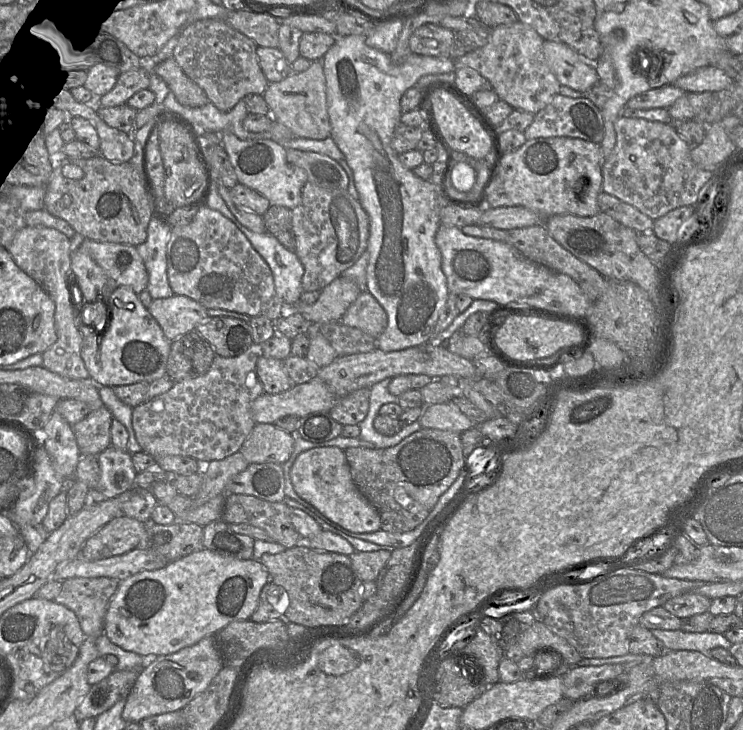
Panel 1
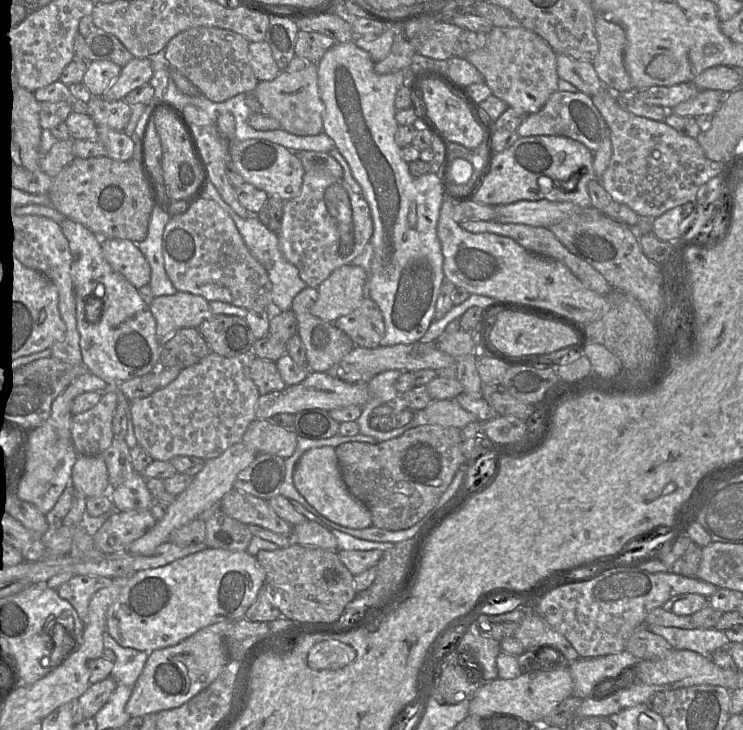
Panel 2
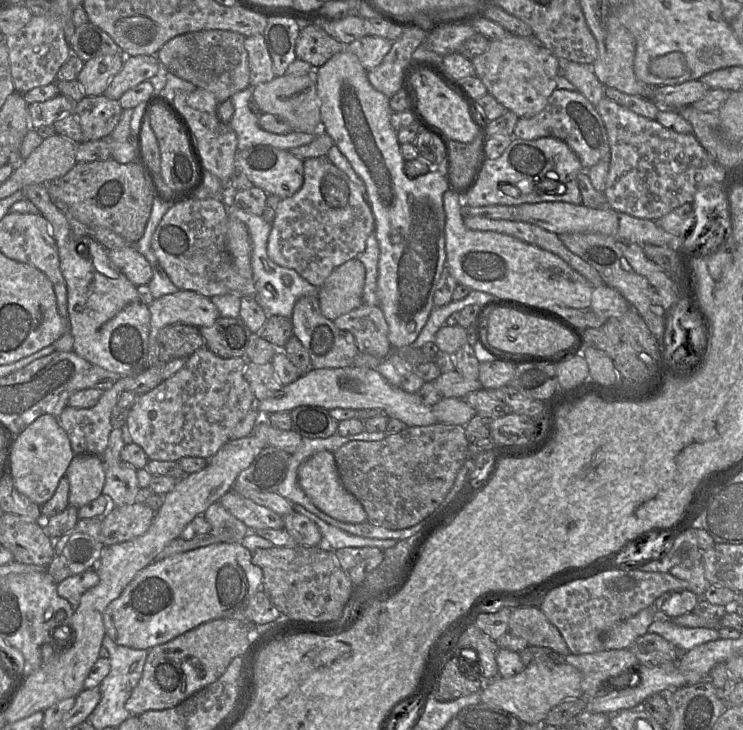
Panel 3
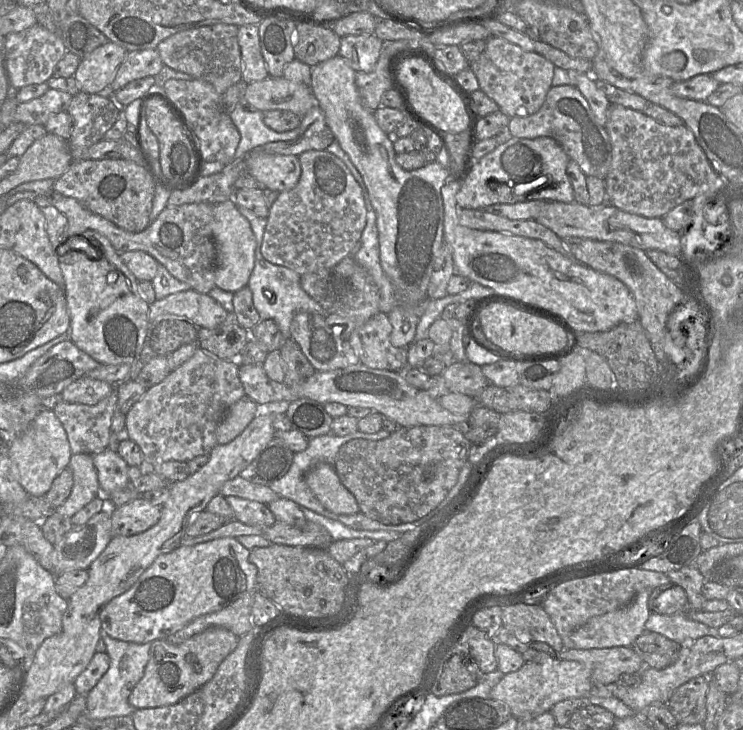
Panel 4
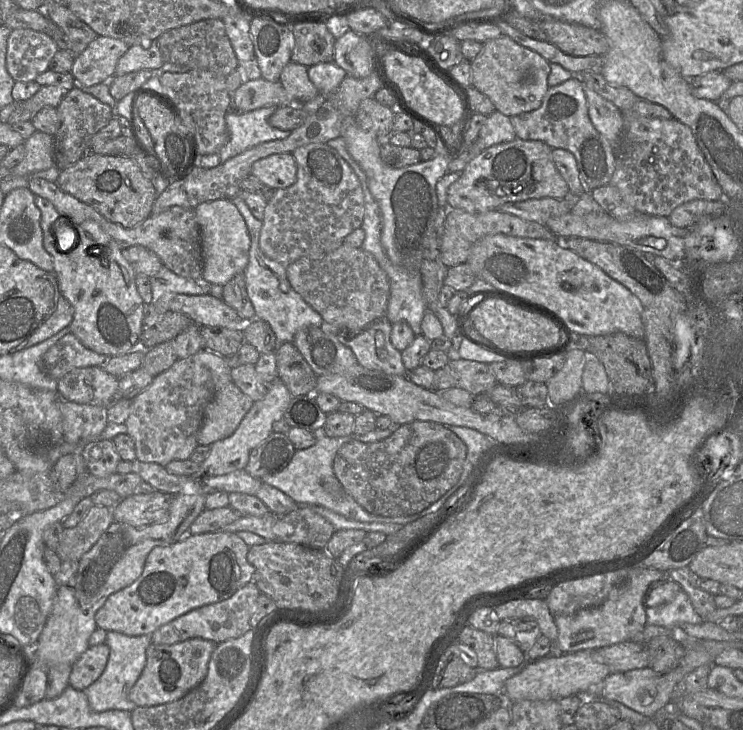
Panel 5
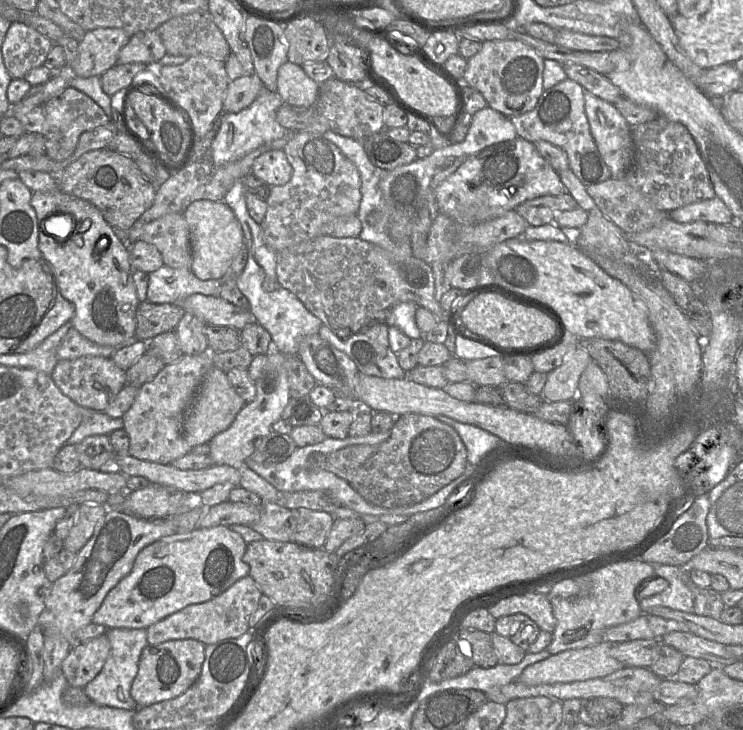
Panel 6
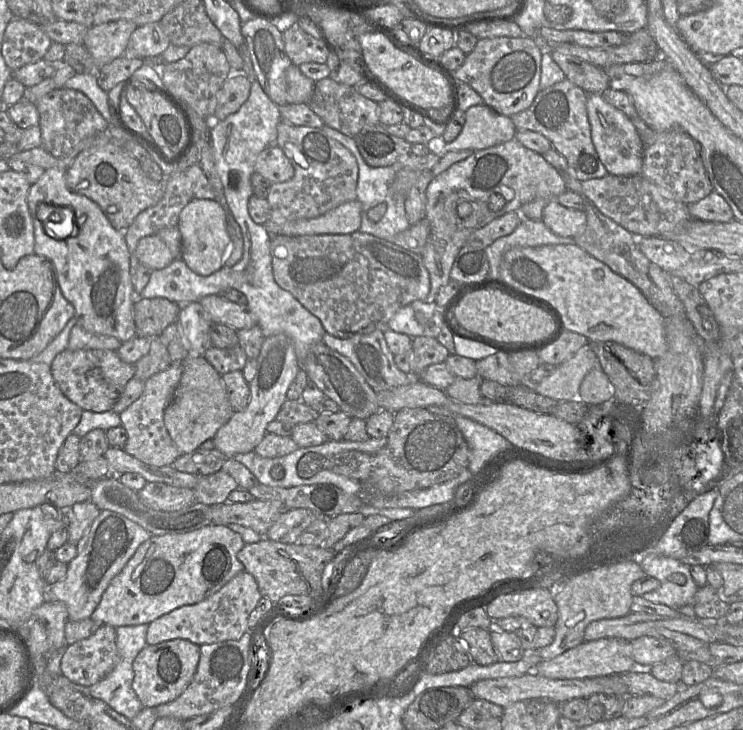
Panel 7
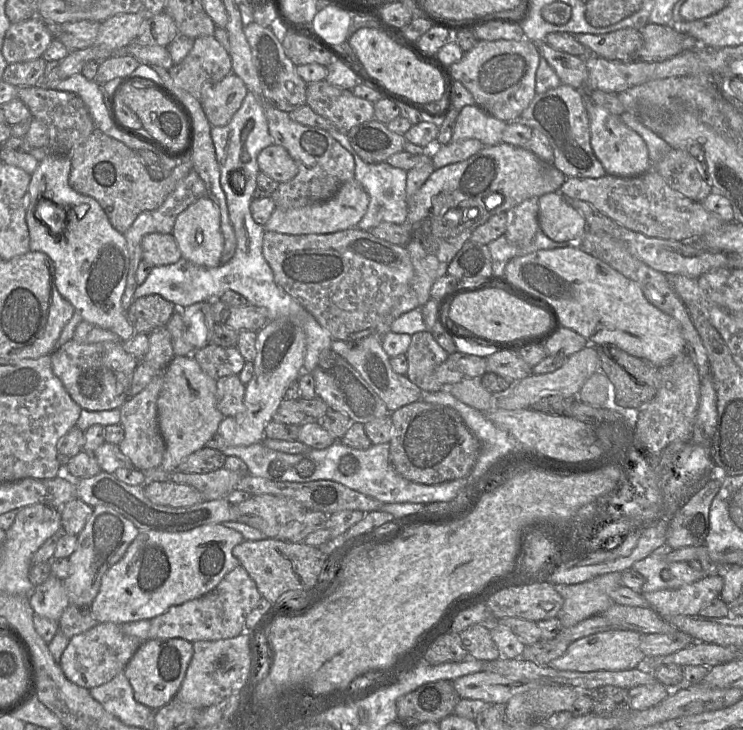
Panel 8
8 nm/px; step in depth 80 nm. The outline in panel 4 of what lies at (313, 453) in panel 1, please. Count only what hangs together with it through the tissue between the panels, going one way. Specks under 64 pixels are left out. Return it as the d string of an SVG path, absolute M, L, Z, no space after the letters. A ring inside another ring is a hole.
M332 464L315 465L306 475L306 482L326 509L342 515L360 512L355 496L341 483Z

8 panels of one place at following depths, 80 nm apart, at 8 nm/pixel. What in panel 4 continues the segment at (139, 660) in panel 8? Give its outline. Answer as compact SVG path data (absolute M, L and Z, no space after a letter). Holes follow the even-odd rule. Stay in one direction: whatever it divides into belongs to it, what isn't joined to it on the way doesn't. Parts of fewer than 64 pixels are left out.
M212 626L212 627L207 628L206 630L204 630L201 633L193 635L189 639L187 639L184 642L179 643L179 644L170 644L166 640L155 640L155 641L151 642L151 648L149 650L149 660L145 666L143 677L136 684L136 686L133 688L133 690L128 698L128 702L130 703L130 705L132 705L136 709L168 706L168 705L172 705L172 704L179 702L180 700L182 700L183 698L185 698L188 695L190 695L191 693L196 691L198 688L203 686L206 682L208 682L209 680L212 679L212 677L216 673L221 662L236 648L238 639L239 639L239 637L236 636L235 634L233 634L228 629L226 629L224 627L220 627L220 626Z

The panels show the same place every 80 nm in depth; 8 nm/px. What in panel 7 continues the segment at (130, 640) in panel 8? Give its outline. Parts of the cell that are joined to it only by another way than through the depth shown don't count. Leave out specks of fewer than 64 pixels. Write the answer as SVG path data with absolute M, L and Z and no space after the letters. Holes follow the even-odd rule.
M102 624L91 636L66 646L61 671L71 682L90 687L106 677L119 660L116 628Z

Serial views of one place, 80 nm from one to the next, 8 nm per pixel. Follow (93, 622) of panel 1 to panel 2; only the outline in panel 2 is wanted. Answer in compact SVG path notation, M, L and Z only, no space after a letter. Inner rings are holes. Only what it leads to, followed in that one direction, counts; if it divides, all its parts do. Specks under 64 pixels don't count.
M75 575L58 589L58 595L67 600L76 610L84 623L88 614L88 606L93 595L112 583L111 578L91 575Z

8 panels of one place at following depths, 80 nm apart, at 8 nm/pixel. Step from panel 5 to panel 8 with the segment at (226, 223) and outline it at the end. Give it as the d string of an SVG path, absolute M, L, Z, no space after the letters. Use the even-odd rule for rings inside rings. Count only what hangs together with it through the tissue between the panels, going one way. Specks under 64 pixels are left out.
M207 196L196 200L177 216L172 235L183 259L206 268L220 265L223 250L220 211L218 206Z

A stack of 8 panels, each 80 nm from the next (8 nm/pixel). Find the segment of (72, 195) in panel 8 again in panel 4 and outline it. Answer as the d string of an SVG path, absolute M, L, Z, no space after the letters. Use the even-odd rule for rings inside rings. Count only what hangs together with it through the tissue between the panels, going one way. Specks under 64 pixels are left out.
M46 195L36 196L34 202L45 216L46 232L58 253L64 278L63 292L70 315L70 340L101 365L134 363L142 354L150 332L150 304L139 291L139 281L105 236L87 230L69 244L66 241L66 216Z

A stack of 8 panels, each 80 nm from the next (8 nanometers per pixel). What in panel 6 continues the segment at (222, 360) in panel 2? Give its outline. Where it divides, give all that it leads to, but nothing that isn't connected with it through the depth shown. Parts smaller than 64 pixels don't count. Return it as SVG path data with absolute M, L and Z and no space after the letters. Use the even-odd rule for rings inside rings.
M209 351L183 355L176 362L165 365L151 381L139 388L134 403L122 416L124 430L129 436L130 456L167 465L191 451L182 435L183 420L204 376L212 367L212 353Z

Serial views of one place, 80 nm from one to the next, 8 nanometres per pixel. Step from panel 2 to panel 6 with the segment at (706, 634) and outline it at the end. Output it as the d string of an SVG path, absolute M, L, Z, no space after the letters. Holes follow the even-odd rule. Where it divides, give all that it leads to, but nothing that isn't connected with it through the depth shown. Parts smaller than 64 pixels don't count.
M651 564L655 576L668 581L669 586L659 594L642 599L642 613L647 613L653 607L667 607L686 613L693 613L694 596L687 585L688 567Z

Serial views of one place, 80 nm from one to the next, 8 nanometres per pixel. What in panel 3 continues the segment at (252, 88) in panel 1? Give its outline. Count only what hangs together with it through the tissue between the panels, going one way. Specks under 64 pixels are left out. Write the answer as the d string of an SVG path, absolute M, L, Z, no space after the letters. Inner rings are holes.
M220 29L187 32L166 42L158 51L157 58L168 72L211 92L221 103L250 86L245 38L240 33Z

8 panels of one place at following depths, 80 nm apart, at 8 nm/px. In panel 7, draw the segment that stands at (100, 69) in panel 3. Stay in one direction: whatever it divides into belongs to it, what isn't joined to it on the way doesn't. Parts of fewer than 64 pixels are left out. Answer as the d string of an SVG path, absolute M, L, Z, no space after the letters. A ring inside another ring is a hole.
M117 20L88 28L83 45L92 56L96 64L96 68L125 55L128 41L137 27L138 26L131 21Z

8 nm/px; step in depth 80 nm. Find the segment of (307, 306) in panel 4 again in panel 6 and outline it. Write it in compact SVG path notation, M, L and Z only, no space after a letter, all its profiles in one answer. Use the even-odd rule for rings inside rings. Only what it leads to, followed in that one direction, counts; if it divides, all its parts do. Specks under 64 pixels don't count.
M242 180L234 183L224 198L241 224L244 243L247 247L247 262L237 278L237 286L250 303L253 320L271 335L273 347L284 355L297 355L300 341L317 334L322 321L313 315L295 294L282 287L276 275L276 252L264 241L262 226L250 216L246 205L246 187Z

